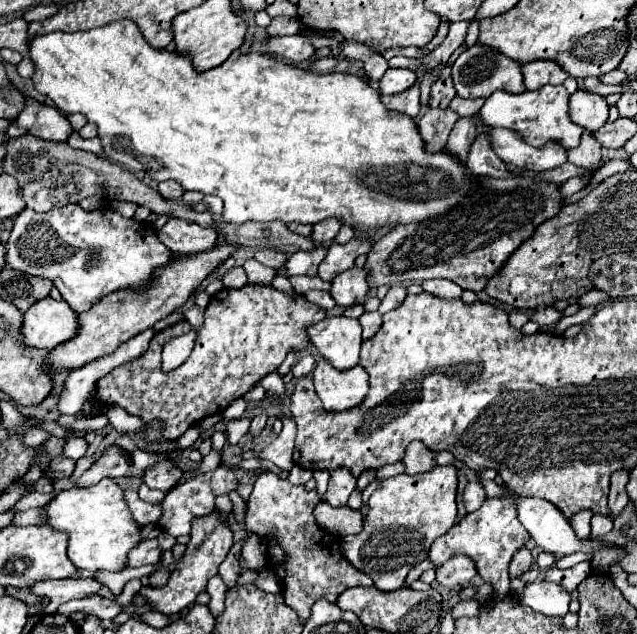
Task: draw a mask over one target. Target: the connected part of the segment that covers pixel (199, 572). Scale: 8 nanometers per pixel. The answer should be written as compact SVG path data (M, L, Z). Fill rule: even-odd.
M216 511L210 513L208 517L194 519L190 535L192 535L192 539L186 547L186 553L178 561L176 569L170 573L166 585L162 585L162 587L142 587L138 591L142 597L146 597L146 603L150 605L152 611L158 611L158 613L164 613L164 615L174 615L174 613L180 613L182 609L186 609L188 605L192 605L194 599L198 597L198 593L202 593L206 589L208 579L218 573L218 565L226 559L226 555L232 547L232 529L230 529L230 525L220 521Z

